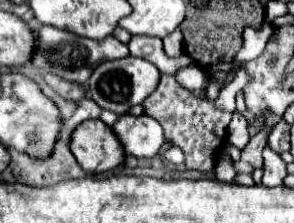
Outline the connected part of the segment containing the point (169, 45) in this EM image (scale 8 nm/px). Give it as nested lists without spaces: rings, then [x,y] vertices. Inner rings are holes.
[[[179,29],[163,39],[164,51],[173,58],[184,54],[183,35]]]

